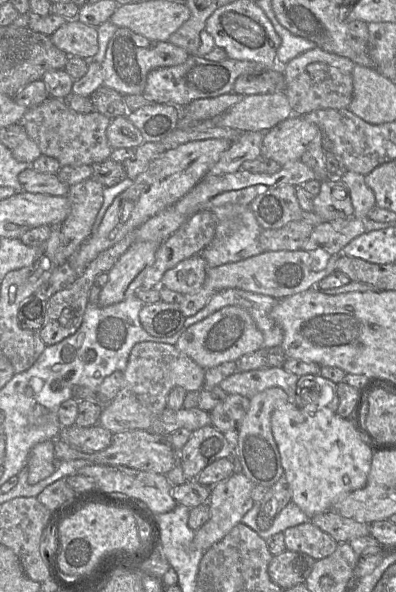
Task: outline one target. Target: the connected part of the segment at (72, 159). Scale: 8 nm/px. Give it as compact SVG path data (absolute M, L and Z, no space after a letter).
M49 97L41 104L29 108L21 123L41 153L58 160L62 166L92 165L109 159L110 147L106 130L110 120L105 115L93 111L77 113L65 106L62 99Z

